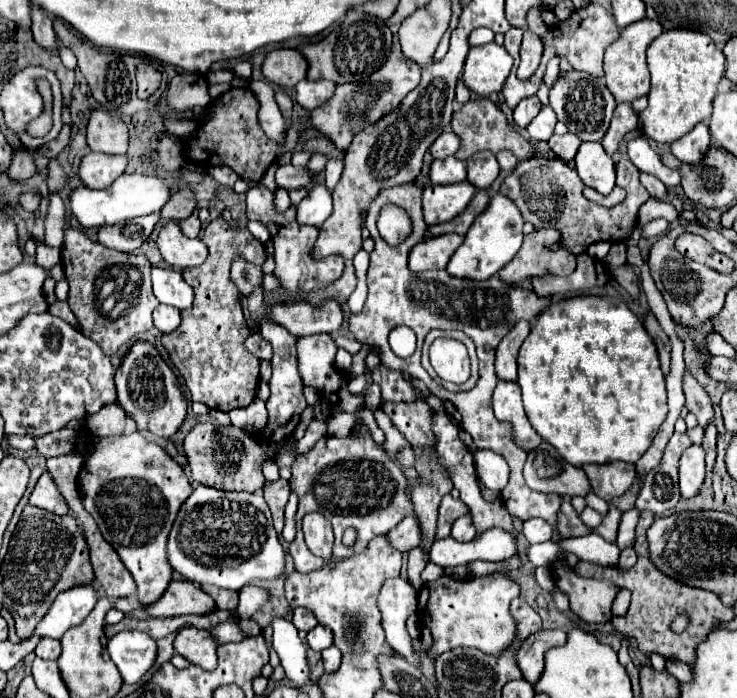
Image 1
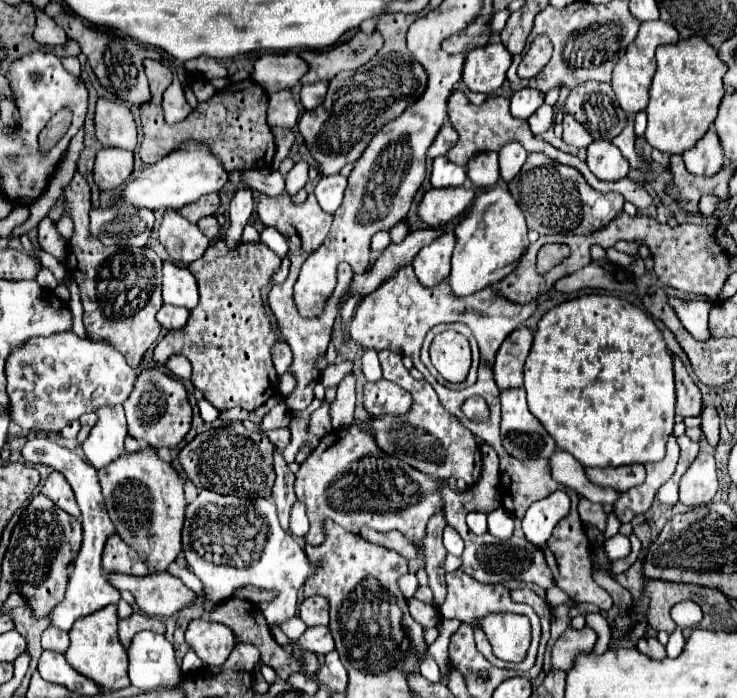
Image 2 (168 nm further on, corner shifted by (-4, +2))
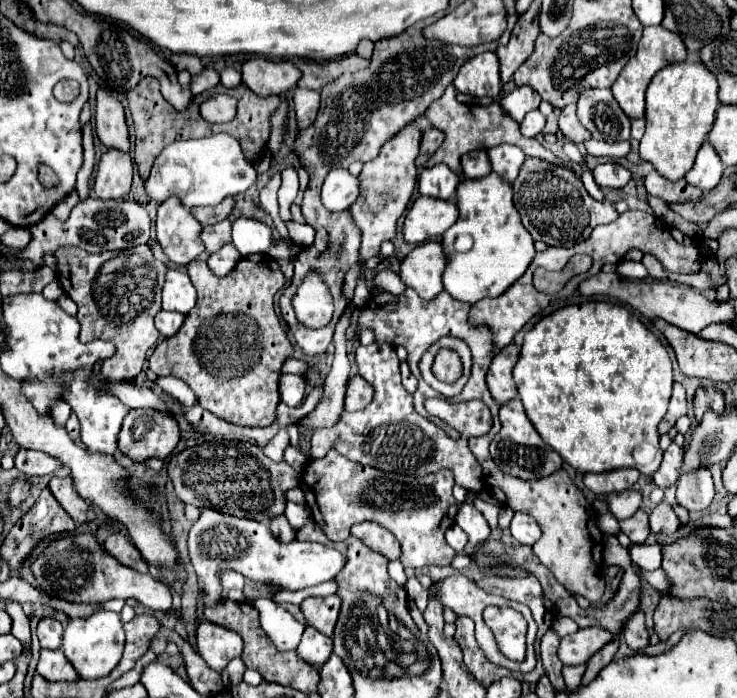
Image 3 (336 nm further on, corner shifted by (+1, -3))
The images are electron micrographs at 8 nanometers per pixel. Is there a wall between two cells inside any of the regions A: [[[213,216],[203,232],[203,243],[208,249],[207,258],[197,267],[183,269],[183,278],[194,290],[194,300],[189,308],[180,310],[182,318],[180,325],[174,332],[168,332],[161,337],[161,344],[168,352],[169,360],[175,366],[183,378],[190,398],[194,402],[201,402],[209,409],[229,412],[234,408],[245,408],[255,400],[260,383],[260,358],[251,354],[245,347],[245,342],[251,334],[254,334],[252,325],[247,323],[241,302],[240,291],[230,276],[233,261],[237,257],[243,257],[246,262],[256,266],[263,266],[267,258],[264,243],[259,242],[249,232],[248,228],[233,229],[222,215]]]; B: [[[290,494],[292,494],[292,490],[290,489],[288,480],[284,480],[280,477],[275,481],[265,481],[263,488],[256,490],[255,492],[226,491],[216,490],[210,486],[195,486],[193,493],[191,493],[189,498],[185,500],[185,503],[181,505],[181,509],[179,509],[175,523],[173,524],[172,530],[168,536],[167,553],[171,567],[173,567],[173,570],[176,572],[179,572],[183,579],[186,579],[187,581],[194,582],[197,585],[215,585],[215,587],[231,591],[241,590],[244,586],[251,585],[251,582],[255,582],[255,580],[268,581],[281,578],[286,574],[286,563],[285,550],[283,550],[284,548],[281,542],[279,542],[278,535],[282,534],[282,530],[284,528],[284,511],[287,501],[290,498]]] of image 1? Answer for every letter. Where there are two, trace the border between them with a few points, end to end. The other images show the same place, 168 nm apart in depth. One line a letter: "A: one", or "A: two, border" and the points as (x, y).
A: one
B: two, border (262, 489), (264, 499), (271, 512), (274, 529), (278, 534)

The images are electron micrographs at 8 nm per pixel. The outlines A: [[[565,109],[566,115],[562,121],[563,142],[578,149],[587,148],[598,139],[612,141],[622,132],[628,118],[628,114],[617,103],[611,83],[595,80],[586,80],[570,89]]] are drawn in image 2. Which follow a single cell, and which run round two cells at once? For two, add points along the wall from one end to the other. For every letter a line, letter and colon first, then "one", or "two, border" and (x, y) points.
A: two, border (566, 115), (569, 114), (576, 119), (594, 139)

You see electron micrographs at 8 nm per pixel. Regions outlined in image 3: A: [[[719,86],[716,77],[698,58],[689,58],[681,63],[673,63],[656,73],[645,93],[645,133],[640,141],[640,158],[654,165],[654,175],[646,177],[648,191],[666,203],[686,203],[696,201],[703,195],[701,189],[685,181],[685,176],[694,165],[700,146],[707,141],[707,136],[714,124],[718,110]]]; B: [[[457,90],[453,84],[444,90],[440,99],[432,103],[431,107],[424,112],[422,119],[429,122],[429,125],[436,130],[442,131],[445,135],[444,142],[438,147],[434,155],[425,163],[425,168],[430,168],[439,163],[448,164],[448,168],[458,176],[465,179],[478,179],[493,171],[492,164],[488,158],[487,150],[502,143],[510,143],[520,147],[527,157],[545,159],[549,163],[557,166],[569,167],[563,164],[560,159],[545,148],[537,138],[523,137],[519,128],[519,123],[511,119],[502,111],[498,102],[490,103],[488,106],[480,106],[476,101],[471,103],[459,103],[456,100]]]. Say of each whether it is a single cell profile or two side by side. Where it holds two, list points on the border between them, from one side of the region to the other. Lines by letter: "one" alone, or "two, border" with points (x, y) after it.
A: two, border (655, 171), (664, 179), (667, 178), (675, 181), (679, 178), (684, 178)
B: two, border (486, 150), (470, 150), (460, 159), (462, 175)

